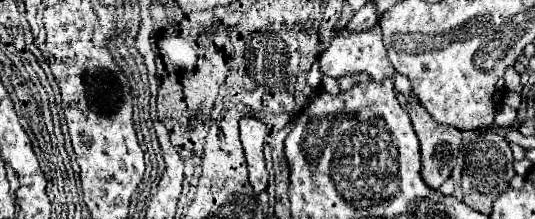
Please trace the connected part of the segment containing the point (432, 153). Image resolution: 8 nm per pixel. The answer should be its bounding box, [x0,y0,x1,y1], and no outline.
[398,95,462,187]

